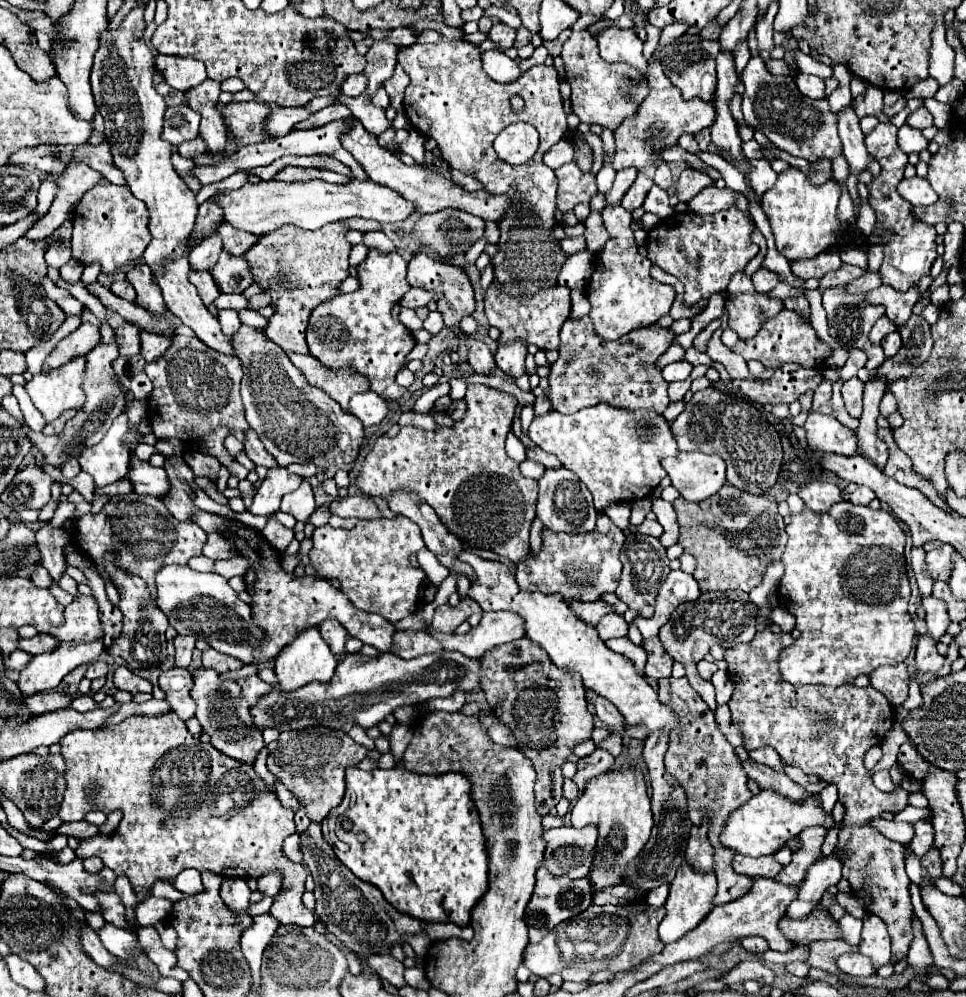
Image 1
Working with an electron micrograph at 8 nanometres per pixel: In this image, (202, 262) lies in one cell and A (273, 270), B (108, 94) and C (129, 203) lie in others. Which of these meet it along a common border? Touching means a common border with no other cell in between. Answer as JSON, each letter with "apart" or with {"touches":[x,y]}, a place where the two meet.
{"A":"apart","B":{"touches":[189,260]},"C":"apart"}

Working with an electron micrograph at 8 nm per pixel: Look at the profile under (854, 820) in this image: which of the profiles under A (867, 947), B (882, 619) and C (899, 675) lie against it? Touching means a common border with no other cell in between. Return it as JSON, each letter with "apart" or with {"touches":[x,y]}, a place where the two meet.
{"A":{"touches":[886,928]},"B":{"touches":[804,684]},"C":{"touches":[882,693]}}

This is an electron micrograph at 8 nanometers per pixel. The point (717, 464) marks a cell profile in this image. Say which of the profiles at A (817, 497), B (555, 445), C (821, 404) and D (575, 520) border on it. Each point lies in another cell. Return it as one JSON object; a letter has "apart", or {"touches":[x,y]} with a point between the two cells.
{"A":"apart","B":{"touches":[663,466]},"C":"apart","D":"apart"}

